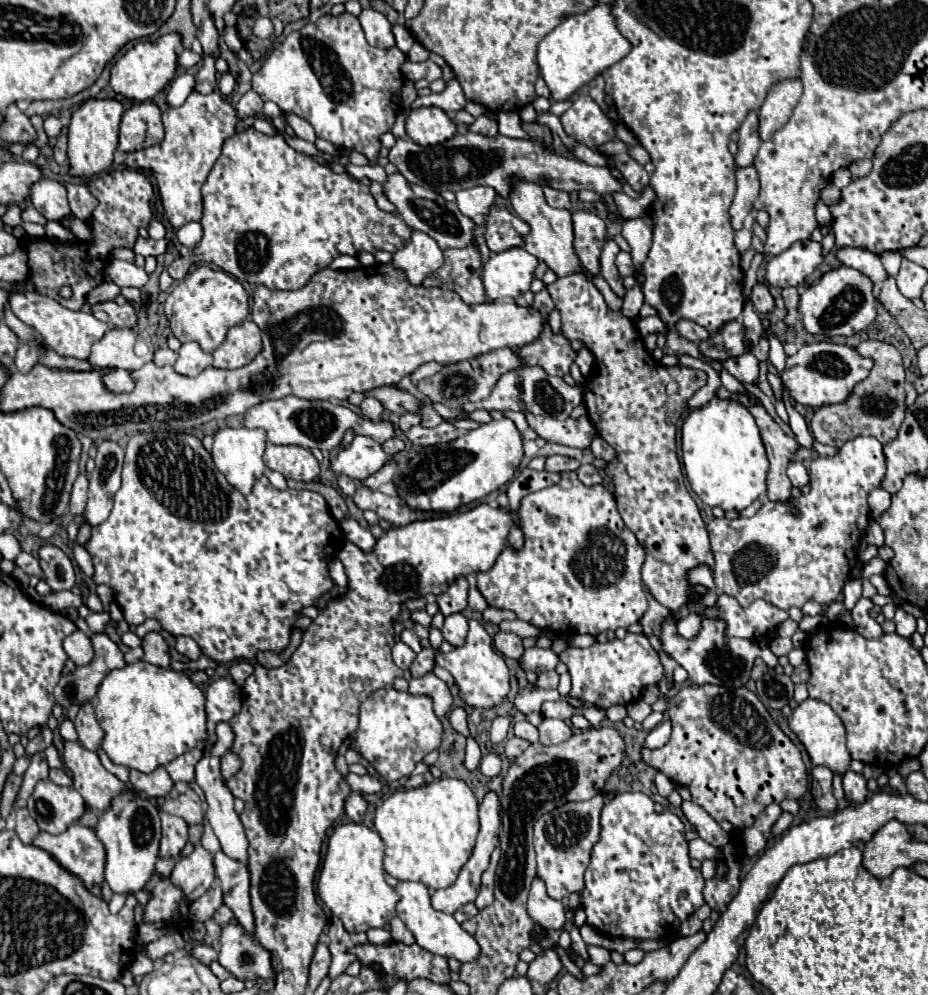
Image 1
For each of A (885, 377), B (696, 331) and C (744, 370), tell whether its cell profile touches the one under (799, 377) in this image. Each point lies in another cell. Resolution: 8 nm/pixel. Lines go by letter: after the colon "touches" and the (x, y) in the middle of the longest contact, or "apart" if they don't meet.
A: touches (855, 384)
B: apart
C: apart

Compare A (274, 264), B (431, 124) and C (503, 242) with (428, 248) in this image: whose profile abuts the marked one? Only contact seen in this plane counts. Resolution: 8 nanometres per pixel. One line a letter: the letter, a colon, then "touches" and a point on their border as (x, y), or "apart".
A: touches (405, 244)
B: apart
C: apart

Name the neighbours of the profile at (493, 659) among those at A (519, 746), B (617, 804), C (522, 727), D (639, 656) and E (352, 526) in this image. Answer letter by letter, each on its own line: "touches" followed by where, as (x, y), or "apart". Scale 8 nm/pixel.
A: apart
B: apart
C: apart
D: apart
E: apart

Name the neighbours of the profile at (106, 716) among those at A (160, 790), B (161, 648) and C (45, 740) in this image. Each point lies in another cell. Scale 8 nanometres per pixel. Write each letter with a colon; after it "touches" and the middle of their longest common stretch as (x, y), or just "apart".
A: touches (146, 772)
B: touches (156, 665)
C: apart

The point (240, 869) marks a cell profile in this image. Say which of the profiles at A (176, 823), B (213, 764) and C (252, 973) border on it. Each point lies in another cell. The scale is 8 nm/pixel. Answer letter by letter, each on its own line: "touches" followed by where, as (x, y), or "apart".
A: apart
B: touches (232, 857)
C: touches (243, 927)

